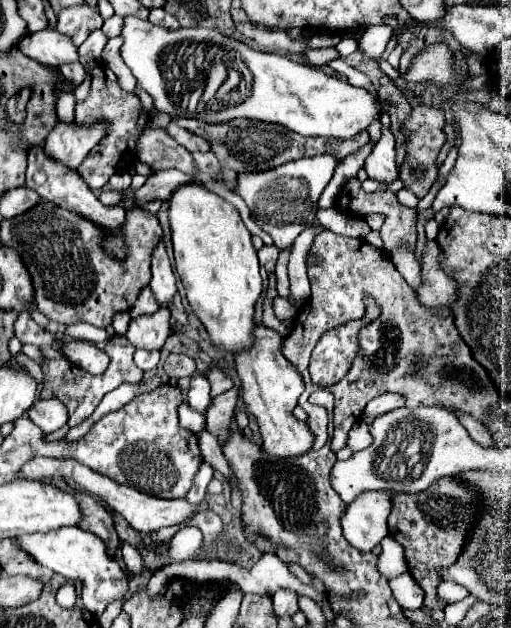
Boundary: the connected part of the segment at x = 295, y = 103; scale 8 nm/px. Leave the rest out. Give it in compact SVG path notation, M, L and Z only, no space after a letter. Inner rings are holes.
M128 16L128 18L124 18L122 40L124 40L124 44L120 46L120 54L122 54L124 64L132 70L134 78L138 80L138 84L152 96L154 108L156 108L158 112L166 112L166 114L170 114L170 116L196 118L196 120L202 120L202 122L208 122L208 124L220 124L220 122L230 122L230 120L236 120L236 118L248 118L248 120L260 120L260 122L282 124L282 126L286 126L286 128L290 128L290 130L294 130L294 132L298 132L298 134L302 134L302 136L328 136L328 138L346 140L346 138L352 138L352 136L356 136L358 132L366 130L374 120L378 120L378 114L380 114L380 104L378 104L378 100L376 100L368 90L350 86L346 80L340 80L338 76L330 76L330 74L326 74L326 72L322 72L320 68L314 68L314 66L310 66L310 64L300 64L300 62L292 60L292 58L286 56L286 54L252 50L252 48L248 48L246 44L242 44L242 42L238 42L238 40L234 40L234 38L226 38L226 36L222 36L220 32L210 30L210 28L178 28L178 30L168 30L168 28L156 26L156 24L148 22L148 20L144 22L144 20L136 18L136 16L132 16L132 18ZM210 54L222 54L222 62L224 62L224 66L226 66L226 70L228 70L228 76L230 76L230 72L232 72L232 74L238 74L238 84L236 84L236 88L230 90L230 96L216 96L214 100L206 100L206 102L204 102L204 100L202 100L202 98L204 98L202 94L204 94L204 86L206 86L206 80L208 80L208 70L210 70L210 66L214 64L214 62L210 60Z

